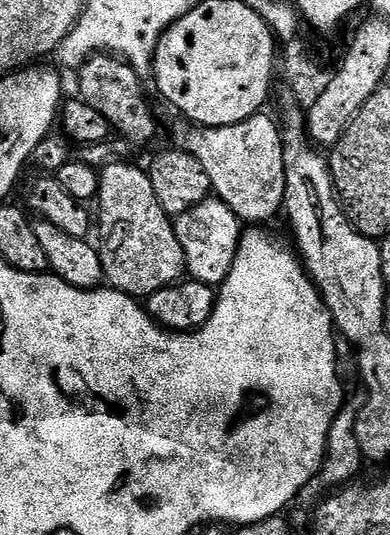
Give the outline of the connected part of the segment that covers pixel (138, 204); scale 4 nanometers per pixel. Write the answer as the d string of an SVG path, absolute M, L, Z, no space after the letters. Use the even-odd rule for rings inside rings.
M131 161L112 162L99 171L100 192L100 263L104 269L107 285L114 290L121 290L129 298L147 300L151 294L167 286L175 286L185 277L184 253L182 244L176 235L176 227L170 221L170 215L158 204L154 196L154 184L150 184L147 169L139 170L131 166Z

